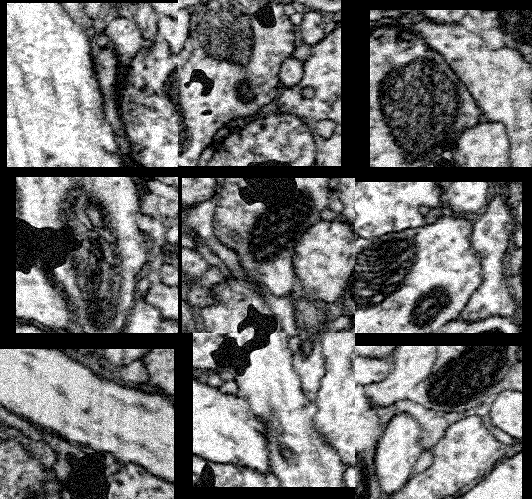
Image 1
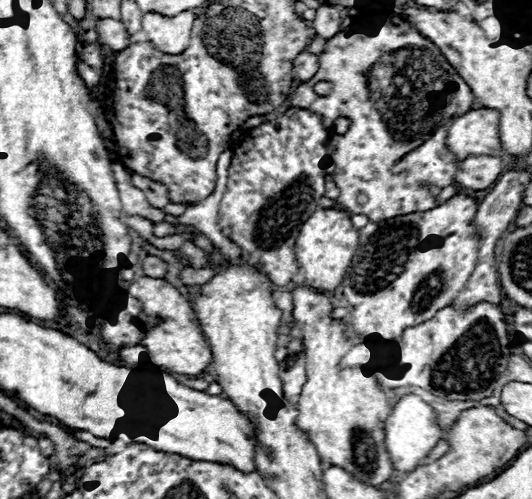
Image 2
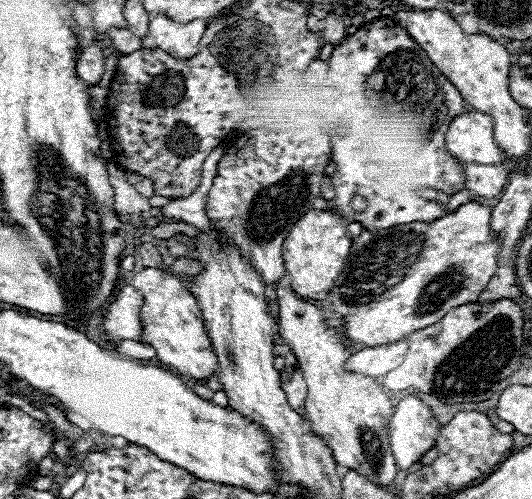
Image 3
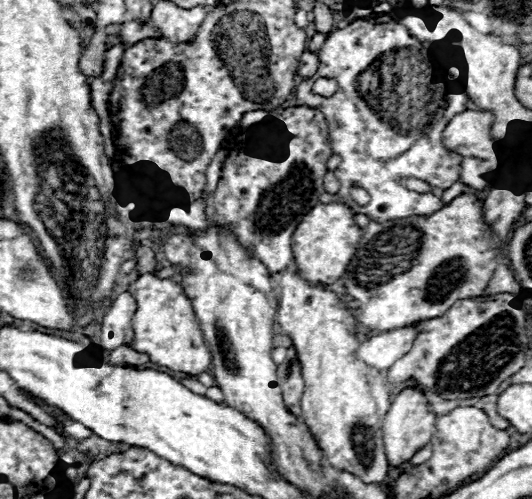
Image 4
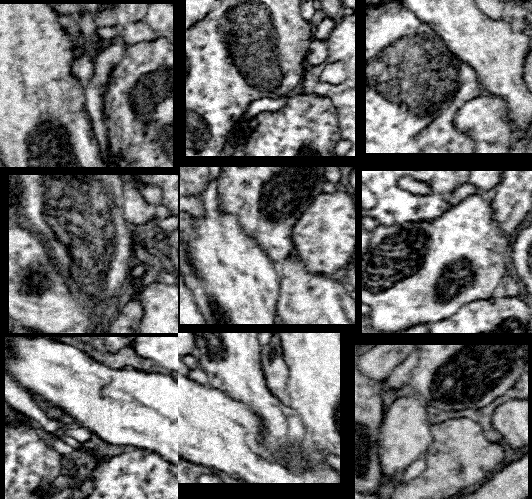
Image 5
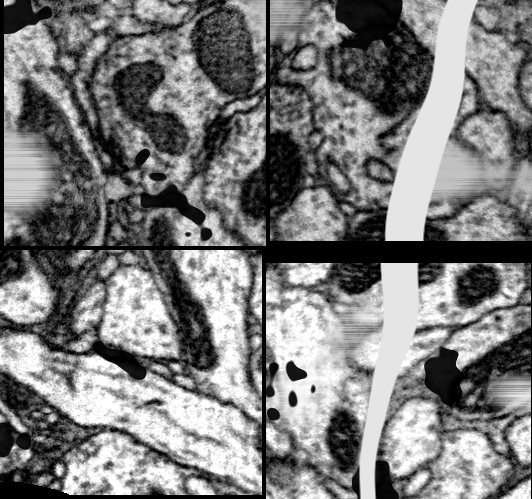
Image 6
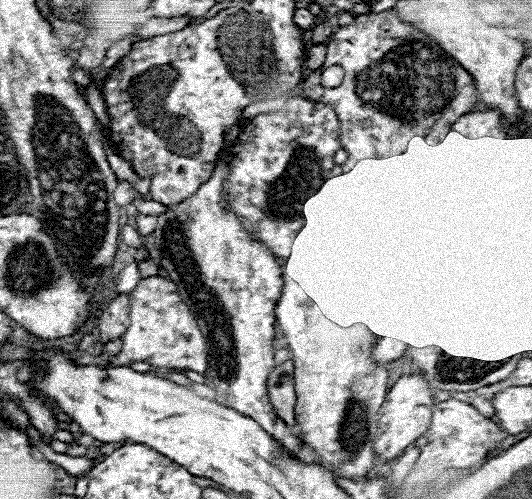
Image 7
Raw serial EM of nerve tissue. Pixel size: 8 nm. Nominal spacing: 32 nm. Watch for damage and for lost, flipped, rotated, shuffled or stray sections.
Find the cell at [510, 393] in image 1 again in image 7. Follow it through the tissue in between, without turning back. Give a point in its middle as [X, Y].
[517, 408]

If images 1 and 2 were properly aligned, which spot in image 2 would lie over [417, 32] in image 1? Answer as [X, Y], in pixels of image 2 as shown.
[410, 19]

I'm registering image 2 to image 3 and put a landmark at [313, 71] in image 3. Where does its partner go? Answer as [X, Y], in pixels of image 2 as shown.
[303, 60]

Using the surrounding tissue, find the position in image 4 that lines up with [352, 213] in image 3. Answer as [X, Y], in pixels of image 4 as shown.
[357, 206]

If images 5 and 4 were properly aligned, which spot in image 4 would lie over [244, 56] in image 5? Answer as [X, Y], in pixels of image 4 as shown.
[236, 67]

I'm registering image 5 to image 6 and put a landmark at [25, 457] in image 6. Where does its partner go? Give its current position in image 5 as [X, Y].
[53, 474]

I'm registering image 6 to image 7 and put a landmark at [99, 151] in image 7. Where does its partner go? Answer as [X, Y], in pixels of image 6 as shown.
[87, 144]

